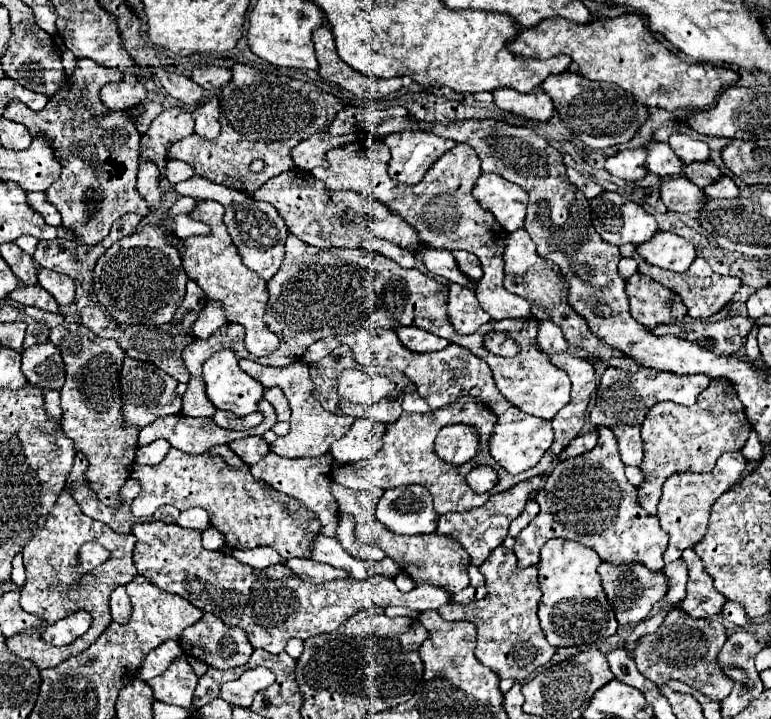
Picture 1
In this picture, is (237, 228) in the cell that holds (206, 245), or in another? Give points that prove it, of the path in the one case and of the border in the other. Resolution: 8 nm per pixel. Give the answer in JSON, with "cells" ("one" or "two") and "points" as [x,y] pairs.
{"cells":"two","points":[[198,200],[217,200],[224,206],[225,214],[223,221],[234,246],[237,248],[243,265],[247,269],[256,272],[262,280],[267,281]]}

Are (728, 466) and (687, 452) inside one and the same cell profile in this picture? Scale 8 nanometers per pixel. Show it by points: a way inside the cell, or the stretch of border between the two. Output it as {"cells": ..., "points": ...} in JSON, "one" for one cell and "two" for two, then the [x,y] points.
{"cells":"two","points":[[660,500],[662,488],[666,480],[670,479],[670,476],[679,473],[707,474],[714,470],[717,461],[725,453],[741,451]]}

